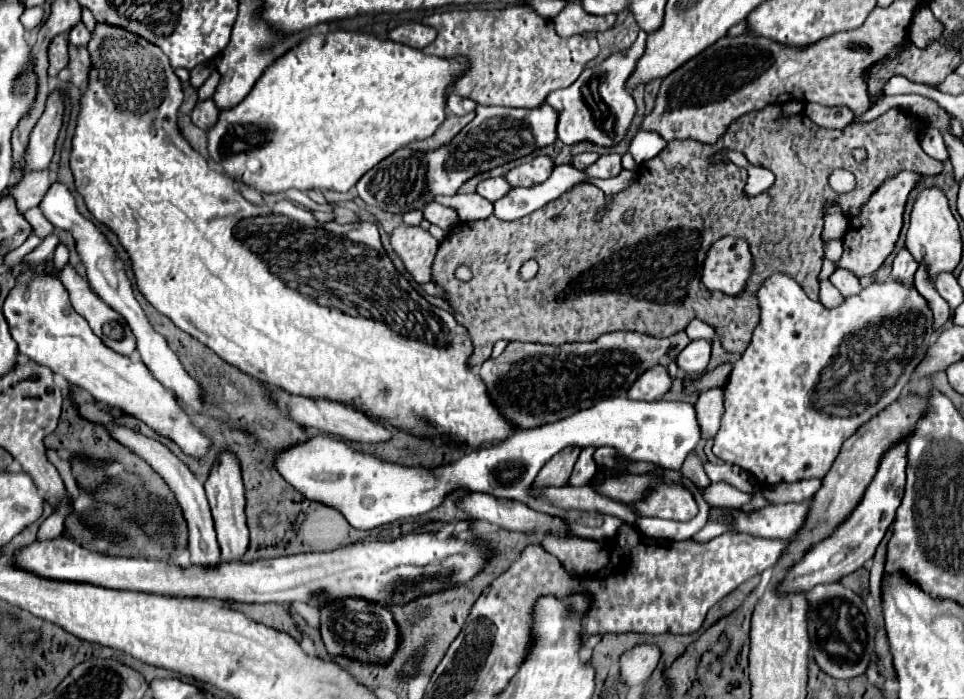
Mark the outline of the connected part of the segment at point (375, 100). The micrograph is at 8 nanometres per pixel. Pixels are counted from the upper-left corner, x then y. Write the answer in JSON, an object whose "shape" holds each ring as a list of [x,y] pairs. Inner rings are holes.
{"shape":[[[325,30],[325,32],[313,32],[309,34],[303,42],[299,42],[293,50],[289,50],[283,58],[273,62],[269,70],[265,70],[265,76],[257,80],[249,96],[237,104],[233,110],[225,110],[219,116],[219,122],[209,128],[209,154],[217,154],[217,164],[223,166],[227,174],[233,174],[235,180],[243,180],[249,186],[259,188],[261,192],[267,194],[277,194],[285,192],[289,188],[295,190],[337,190],[337,192],[349,192],[359,178],[377,166],[385,156],[391,156],[395,150],[409,146],[415,140],[425,140],[429,138],[445,120],[445,102],[447,102],[447,92],[453,86],[453,82],[469,70],[469,62],[465,58],[439,58],[439,56],[427,56],[421,50],[409,48],[399,42],[391,40],[381,40],[373,34],[362,31]]]}

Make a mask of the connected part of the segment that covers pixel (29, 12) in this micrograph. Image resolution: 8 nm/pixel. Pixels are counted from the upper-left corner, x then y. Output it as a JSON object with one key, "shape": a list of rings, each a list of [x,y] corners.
{"shape":[[[37,6],[37,8],[27,8],[27,10],[23,12],[23,16],[21,16],[21,22],[23,22],[23,26],[25,26],[27,30],[33,30],[33,28],[41,26],[41,22],[43,22],[43,8],[41,8],[41,6]]]}

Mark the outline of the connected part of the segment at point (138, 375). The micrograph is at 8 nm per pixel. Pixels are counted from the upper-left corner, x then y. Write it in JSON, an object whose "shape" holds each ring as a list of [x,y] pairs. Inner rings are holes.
{"shape":[[[33,274],[33,278],[17,282],[3,304],[3,314],[7,318],[9,332],[17,342],[19,354],[25,354],[37,364],[49,366],[55,374],[87,390],[99,404],[119,408],[123,414],[145,422],[159,436],[175,442],[183,454],[201,460],[213,442],[193,426],[191,418],[181,410],[177,396],[171,390],[165,390],[149,370],[145,370],[141,360],[113,354],[113,350],[101,346],[101,340],[93,330],[89,330],[89,326],[85,326],[85,318],[73,310],[69,294],[61,282],[39,276],[41,274]]]}

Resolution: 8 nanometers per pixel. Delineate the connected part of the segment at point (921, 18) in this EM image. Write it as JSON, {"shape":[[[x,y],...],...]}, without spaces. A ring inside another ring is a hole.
{"shape":[[[921,4],[913,15],[913,22],[909,28],[909,38],[917,48],[929,46],[929,42],[935,42],[941,36],[943,28],[939,22],[935,22],[933,13],[928,4]]]}

